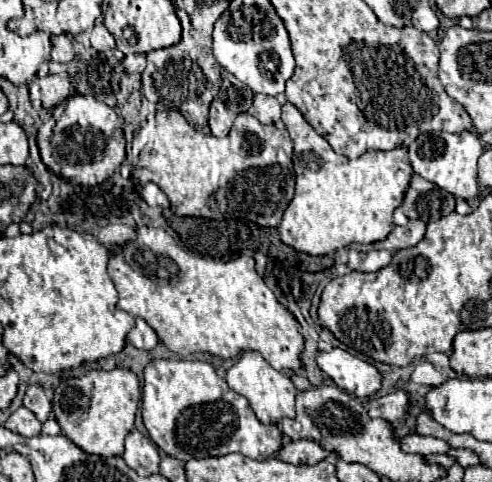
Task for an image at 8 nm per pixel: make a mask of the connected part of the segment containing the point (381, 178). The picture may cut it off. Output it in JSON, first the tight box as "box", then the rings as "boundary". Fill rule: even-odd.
{"box":[278,106,412,256],"boundary":[[[282,106],[282,122],[294,142],[296,194],[278,226],[280,240],[310,256],[324,256],[352,242],[370,244],[384,240],[394,228],[392,214],[402,204],[412,178],[408,150],[366,152],[356,160],[348,160],[332,150],[296,106]]]}

